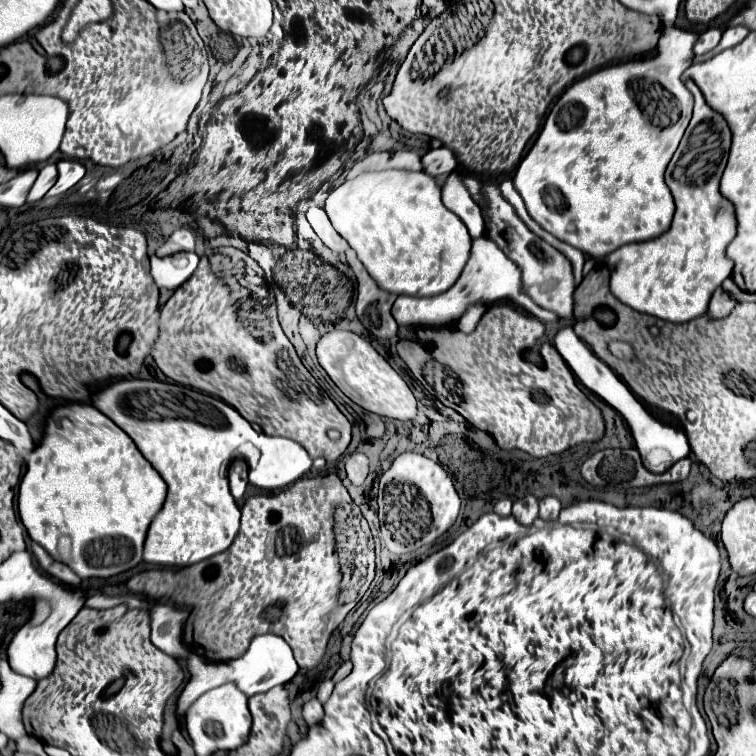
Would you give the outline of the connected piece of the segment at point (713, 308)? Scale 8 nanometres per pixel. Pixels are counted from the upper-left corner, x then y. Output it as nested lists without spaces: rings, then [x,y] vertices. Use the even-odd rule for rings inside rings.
[[[718,288],[714,294],[712,294],[712,302],[710,302],[710,308],[708,308],[708,314],[714,316],[714,318],[724,318],[730,314],[730,310],[738,304],[738,300],[724,292],[722,288]]]

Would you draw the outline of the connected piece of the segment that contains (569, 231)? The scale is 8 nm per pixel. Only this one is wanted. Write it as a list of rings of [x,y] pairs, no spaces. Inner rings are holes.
[[[670,26],[662,32],[654,58],[630,60],[596,70],[568,86],[552,104],[536,142],[512,176],[528,214],[546,232],[584,254],[602,258],[624,244],[656,238],[670,228],[674,200],[664,182],[664,170],[692,116],[694,98],[684,86],[682,74],[692,66],[696,40],[698,32]]]

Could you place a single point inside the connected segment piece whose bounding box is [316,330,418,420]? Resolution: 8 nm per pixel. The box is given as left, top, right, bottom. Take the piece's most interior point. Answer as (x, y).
(357, 369)

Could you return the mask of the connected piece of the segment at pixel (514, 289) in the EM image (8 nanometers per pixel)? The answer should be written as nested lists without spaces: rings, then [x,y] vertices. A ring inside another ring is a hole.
[[[486,236],[478,238],[472,242],[472,254],[470,260],[462,272],[462,276],[458,278],[458,282],[432,298],[418,298],[418,296],[398,296],[394,306],[392,306],[392,316],[396,318],[396,322],[400,326],[450,326],[454,324],[466,310],[468,304],[474,302],[500,302],[500,300],[508,300],[520,308],[524,308],[526,312],[530,312],[532,316],[540,318],[542,322],[556,322],[558,314],[540,308],[538,304],[534,304],[534,300],[530,296],[526,296],[524,288],[522,288],[522,270],[508,258],[504,256],[504,252]]]

